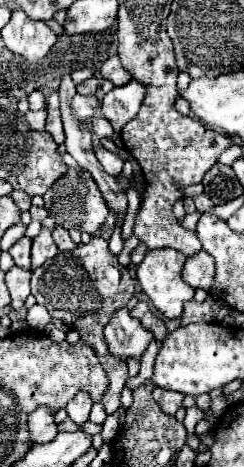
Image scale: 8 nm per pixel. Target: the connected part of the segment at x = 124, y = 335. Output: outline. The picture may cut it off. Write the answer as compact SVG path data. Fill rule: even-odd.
M120 308L106 326L110 354L122 362L128 362L130 358L140 360L152 338L154 336L150 336L150 332L130 316L128 308Z

